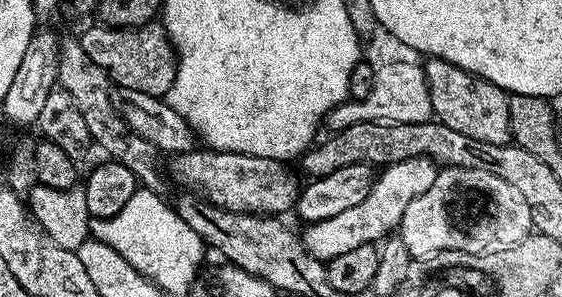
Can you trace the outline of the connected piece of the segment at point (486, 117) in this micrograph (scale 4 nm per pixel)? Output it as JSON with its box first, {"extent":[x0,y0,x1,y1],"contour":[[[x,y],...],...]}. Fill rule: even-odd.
{"extent":[423,58,512,146],"contour":[[[428,58],[423,63],[423,68],[426,84],[430,88],[435,121],[442,122],[446,128],[454,128],[454,132],[462,132],[462,136],[471,136],[482,144],[506,146],[512,142],[507,90],[441,58]]]}

